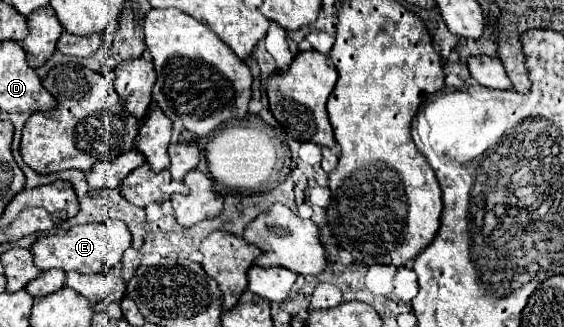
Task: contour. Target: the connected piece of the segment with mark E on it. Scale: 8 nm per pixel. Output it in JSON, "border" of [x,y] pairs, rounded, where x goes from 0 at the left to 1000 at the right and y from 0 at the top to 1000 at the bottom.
{"border":[[[188,676],[188,682],[156,682],[156,688],[131,688],[113,719],[82,719],[71,725],[57,755],[60,810],[71,829],[82,823],[110,823],[110,829],[138,829],[138,835],[177,835],[184,817],[202,817],[213,804],[216,774],[230,755],[230,706],[216,676]]]}

